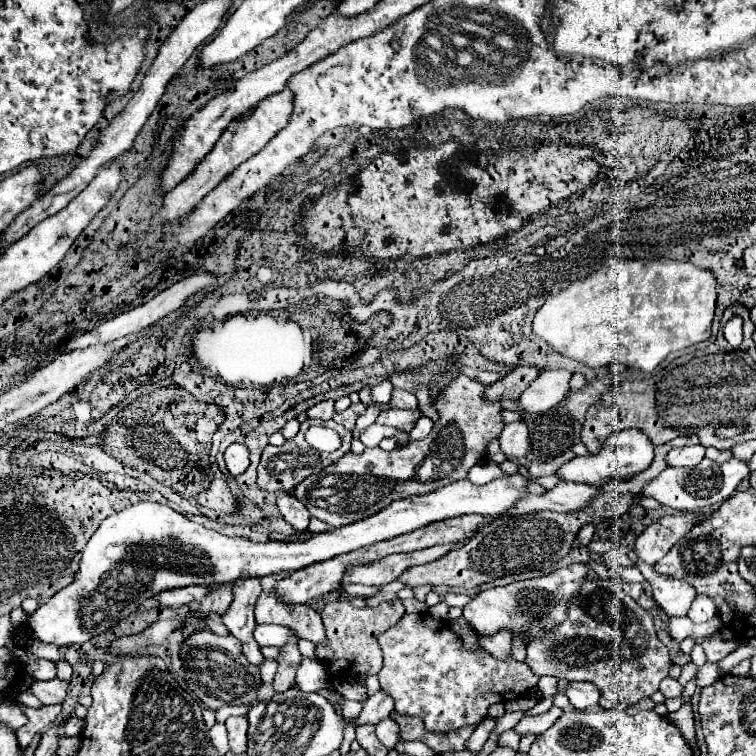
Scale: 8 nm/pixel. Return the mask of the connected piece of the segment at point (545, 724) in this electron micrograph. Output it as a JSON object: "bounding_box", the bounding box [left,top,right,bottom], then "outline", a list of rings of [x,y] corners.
{"bounding_box":[515,708,563,734],"outline":[[[551,708],[549,712],[541,714],[541,716],[525,716],[517,726],[515,732],[517,734],[541,734],[547,728],[551,728],[555,724],[555,720],[559,720],[563,716],[561,708]]]}

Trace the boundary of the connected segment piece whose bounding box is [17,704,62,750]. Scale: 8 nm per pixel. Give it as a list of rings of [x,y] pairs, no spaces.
[[[61,704],[57,705],[44,705],[38,711],[27,706],[21,706],[25,716],[29,718],[29,722],[17,730],[17,738],[19,738],[19,744],[21,748],[25,750],[29,746],[29,742],[33,740],[35,734],[39,734],[43,728],[47,728],[49,724],[53,724],[53,720],[57,718],[61,712]]]

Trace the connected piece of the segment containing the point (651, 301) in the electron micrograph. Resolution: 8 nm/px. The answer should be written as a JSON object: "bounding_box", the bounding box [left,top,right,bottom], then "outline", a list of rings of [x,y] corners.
{"bounding_box":[533,256,715,372],"outline":[[[617,256],[607,258],[603,268],[595,270],[591,276],[569,284],[557,294],[549,294],[545,304],[537,310],[533,332],[557,352],[593,368],[623,362],[625,366],[639,368],[641,372],[653,372],[671,352],[699,344],[711,336],[715,300],[715,276],[707,268],[667,258],[629,260]]]}

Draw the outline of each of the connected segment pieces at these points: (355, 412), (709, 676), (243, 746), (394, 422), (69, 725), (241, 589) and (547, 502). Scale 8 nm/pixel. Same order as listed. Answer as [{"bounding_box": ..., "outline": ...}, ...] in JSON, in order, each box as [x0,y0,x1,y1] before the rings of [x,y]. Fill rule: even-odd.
[{"bounding_box":[333,402,365,430],"outline":[[[357,402],[357,404],[351,404],[351,406],[349,406],[347,410],[343,410],[343,412],[335,412],[335,414],[333,414],[333,420],[339,422],[339,424],[343,424],[347,430],[353,430],[357,416],[363,414],[363,412],[365,412],[365,404],[363,404],[363,402]]]},{"bounding_box":[695,662,719,688],"outline":[[[707,662],[705,666],[701,666],[701,668],[697,670],[697,674],[695,674],[695,684],[697,684],[697,688],[705,688],[705,686],[711,686],[717,678],[719,678],[719,668],[717,668],[717,664]]]},{"bounding_box":[225,718,247,754],"outline":[[[229,718],[225,720],[229,732],[229,746],[233,754],[243,754],[247,750],[247,718]]]},{"bounding_box":[377,410,423,432],"outline":[[[385,410],[379,414],[377,422],[385,426],[393,426],[403,432],[411,432],[421,416],[423,414],[419,410]]]},{"bounding_box":[65,714,83,736],"outline":[[[73,714],[73,716],[65,722],[65,734],[67,734],[67,736],[79,736],[81,730],[83,730],[83,720]]]},{"bounding_box":[223,576,265,666],"outline":[[[247,576],[243,580],[237,580],[233,592],[235,592],[235,598],[233,598],[229,610],[223,614],[223,624],[227,626],[229,634],[233,634],[235,638],[241,640],[245,658],[251,664],[261,666],[265,658],[259,650],[259,644],[253,638],[253,630],[255,630],[253,610],[255,610],[255,602],[261,594],[261,578]]]},{"bounding_box":[499,482,597,516],"outline":[[[559,482],[555,488],[547,490],[541,496],[537,496],[537,494],[525,496],[523,500],[519,500],[519,504],[513,504],[511,510],[507,510],[499,516],[523,516],[523,514],[535,514],[539,510],[573,512],[573,510],[585,508],[595,492],[597,492],[595,486]]]}]

